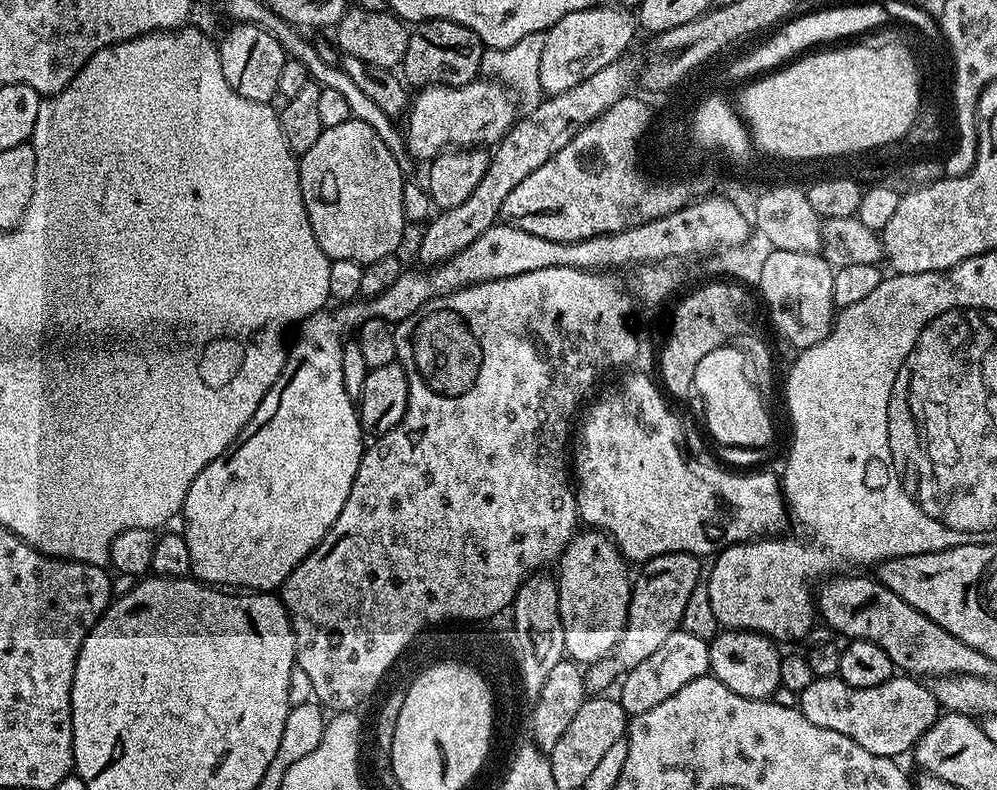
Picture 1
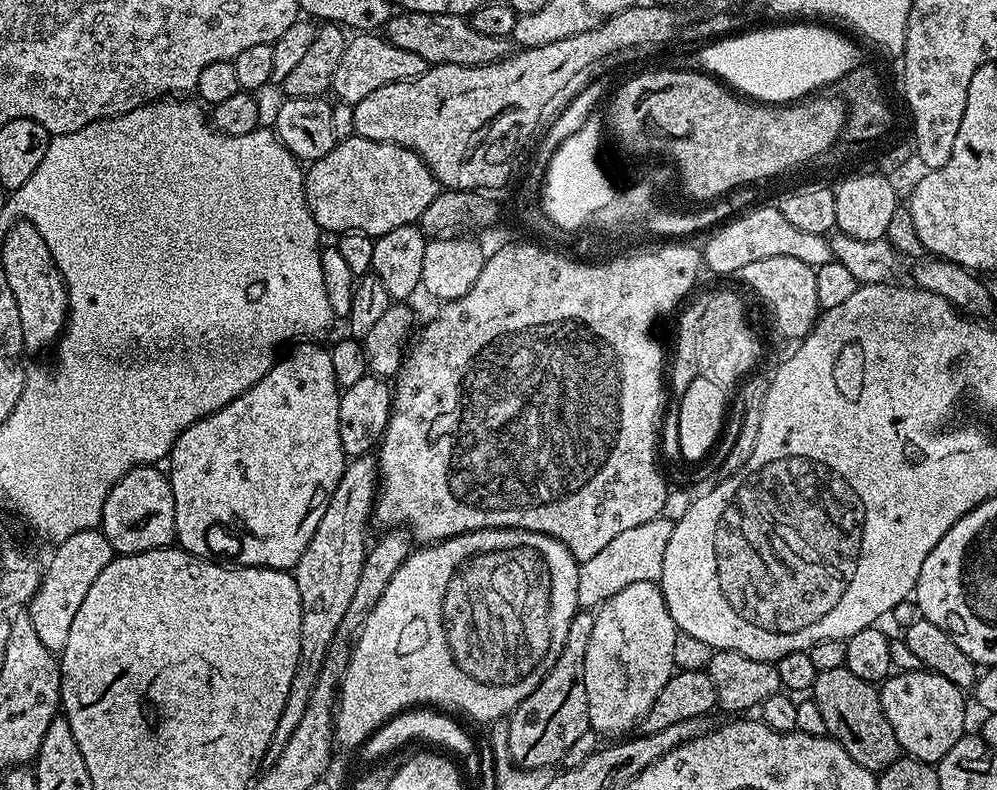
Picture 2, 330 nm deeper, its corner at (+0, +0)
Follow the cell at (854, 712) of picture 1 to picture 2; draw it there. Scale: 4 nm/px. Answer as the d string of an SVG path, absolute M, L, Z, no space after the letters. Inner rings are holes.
M897 671L889 675L888 679L879 685L880 705L886 714L886 722L894 726L894 738L898 738L901 749L916 760L925 760L933 766L940 763L940 759L966 734L964 728L964 696L965 693L954 682L942 678L937 672Z

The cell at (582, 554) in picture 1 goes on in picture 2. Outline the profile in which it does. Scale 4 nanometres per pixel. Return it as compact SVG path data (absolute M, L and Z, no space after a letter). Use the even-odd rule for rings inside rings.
M634 582L630 586L626 586L626 590L618 590L618 594L614 594L614 598L610 598L601 604L599 608L595 609L596 617L594 618L594 631L590 634L590 646L586 646L586 698L588 699L588 722L591 728L591 731L596 732L605 732L606 735L612 736L615 732L624 732L620 734L628 734L633 731L632 727L639 725L643 721L644 715L652 709L654 706L654 698L658 698L658 694L662 694L662 686L666 686L666 682L670 679L673 674L674 669L676 668L676 663L674 662L674 638L678 631L674 618L670 618L670 610L666 606L664 601L664 595L660 593L660 585L656 582Z

